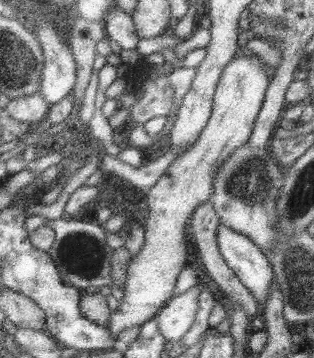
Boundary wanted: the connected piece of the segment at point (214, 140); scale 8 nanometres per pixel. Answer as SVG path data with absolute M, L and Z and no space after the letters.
M258 56L233 58L223 70L215 89L211 117L197 141L188 147L145 194L149 215L144 227L145 246L130 260L123 301L111 319L111 334L115 341L127 327L153 320L167 301L171 300L178 284L178 275L186 268L187 247L185 231L195 208L211 199L217 168L229 159L235 149L251 137L269 85L269 69Z

